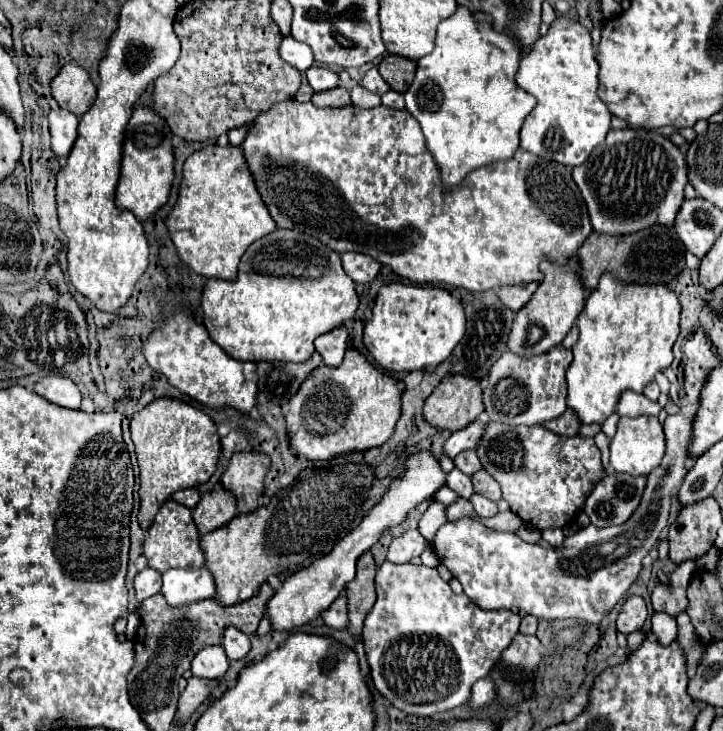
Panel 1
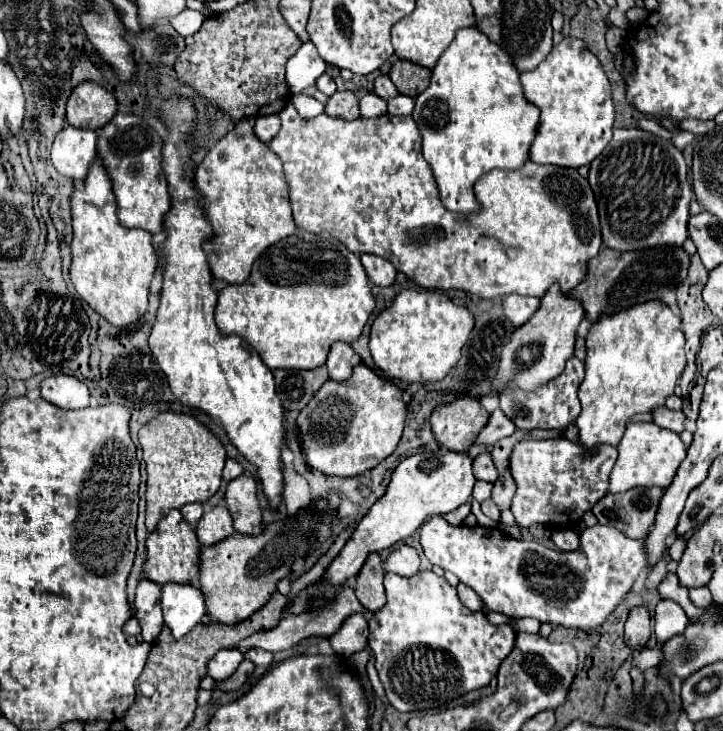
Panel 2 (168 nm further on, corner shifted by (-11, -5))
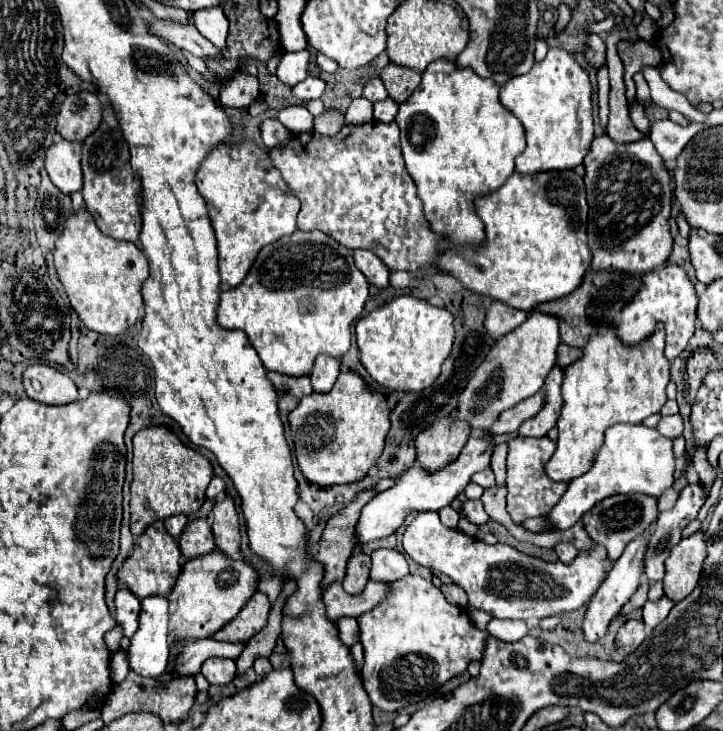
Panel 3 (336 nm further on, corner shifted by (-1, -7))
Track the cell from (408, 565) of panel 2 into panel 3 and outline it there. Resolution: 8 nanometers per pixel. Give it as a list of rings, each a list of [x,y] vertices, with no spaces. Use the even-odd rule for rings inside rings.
[[[375,549],[371,553],[371,579],[373,581],[399,581],[409,575],[407,561],[397,549]]]

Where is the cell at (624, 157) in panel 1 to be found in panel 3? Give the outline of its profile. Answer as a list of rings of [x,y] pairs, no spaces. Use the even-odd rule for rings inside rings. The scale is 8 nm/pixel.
[[[607,135],[595,137],[585,157],[585,187],[589,199],[589,247],[593,251],[593,271],[615,271],[625,275],[645,275],[661,267],[673,249],[673,237],[669,233],[671,217],[671,187],[669,171],[663,159],[655,151],[649,139],[641,139],[627,145],[617,145]]]

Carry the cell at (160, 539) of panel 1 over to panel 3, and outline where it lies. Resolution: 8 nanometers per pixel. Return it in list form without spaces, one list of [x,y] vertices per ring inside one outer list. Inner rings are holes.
[[[157,521],[153,525],[149,525],[149,529],[137,539],[133,553],[125,559],[123,567],[117,573],[117,579],[129,589],[133,591],[133,595],[137,595],[139,599],[149,597],[149,595],[161,595],[167,597],[179,571],[181,571],[181,551],[177,541],[165,531],[163,521]]]

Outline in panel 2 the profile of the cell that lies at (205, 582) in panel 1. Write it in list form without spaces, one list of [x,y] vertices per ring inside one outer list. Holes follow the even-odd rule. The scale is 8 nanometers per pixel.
[[[167,583],[163,585],[163,619],[171,629],[173,637],[183,637],[207,615],[205,593],[189,583]]]

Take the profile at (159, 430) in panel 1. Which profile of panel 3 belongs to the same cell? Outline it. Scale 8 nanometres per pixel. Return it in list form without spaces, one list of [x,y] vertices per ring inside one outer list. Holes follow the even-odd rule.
[[[145,427],[133,437],[133,483],[131,483],[131,533],[141,535],[151,523],[179,513],[191,515],[205,501],[205,489],[213,477],[211,463],[185,447],[167,427]]]

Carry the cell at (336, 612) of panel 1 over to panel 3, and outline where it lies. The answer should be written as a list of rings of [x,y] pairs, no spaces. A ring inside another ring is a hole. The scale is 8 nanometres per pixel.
[[[355,617],[337,619],[337,629],[339,629],[339,637],[345,639],[347,647],[351,647],[353,643],[359,641],[359,627],[357,627],[357,619]]]

